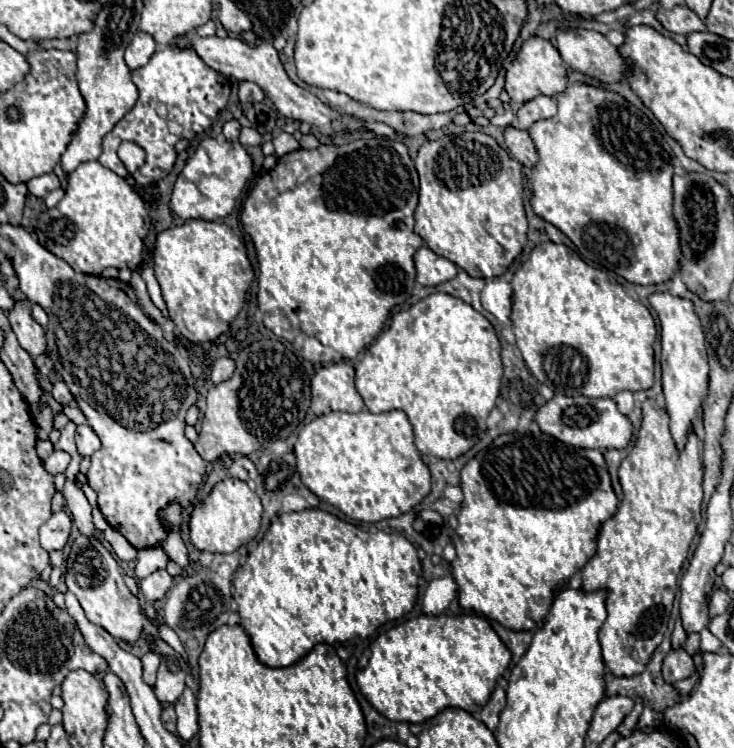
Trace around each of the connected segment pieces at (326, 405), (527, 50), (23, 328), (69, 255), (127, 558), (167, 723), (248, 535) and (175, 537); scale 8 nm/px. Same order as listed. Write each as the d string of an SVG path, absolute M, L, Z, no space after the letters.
M346 362L320 368L312 376L310 390L312 390L310 408L318 416L328 410L344 412L364 410L364 402L354 386L354 368Z
M532 36L522 44L522 48L516 54L512 66L506 70L504 90L508 92L512 102L524 104L524 102L536 98L538 94L554 96L554 94L562 92L566 88L566 84L568 84L566 68L562 66L562 58L560 58L558 50L552 46L552 42L548 42L544 38L538 38L538 36Z
M16 300L14 306L8 310L10 326L18 336L20 346L32 356L40 356L46 350L46 334L44 328L32 318L32 310L28 300Z
M84 162L68 176L64 198L34 220L34 234L40 244L66 260L76 272L102 274L104 268L130 268L142 262L144 236L150 229L150 216L142 198L124 178L104 168L100 162Z
M108 528L106 532L104 532L104 536L106 536L106 540L110 542L110 546L112 546L112 550L114 550L114 554L120 558L120 560L124 560L124 562L132 562L132 560L136 560L136 556L138 556L138 550L118 532L118 530L114 530L114 528Z
M166 706L162 710L162 724L164 724L166 730L176 732L176 714L174 714L174 708L172 706Z
M226 476L198 506L194 506L190 514L190 542L200 552L234 552L258 534L260 516L262 504L258 494L250 490L246 482Z
M172 530L168 534L168 538L164 540L162 550L168 554L170 560L174 560L176 564L180 564L182 568L188 564L188 552L186 552L186 546L184 546L184 542L182 542L182 538L180 538L178 532Z

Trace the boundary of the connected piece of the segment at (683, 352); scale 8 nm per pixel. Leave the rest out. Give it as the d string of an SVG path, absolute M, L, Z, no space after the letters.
M656 292L648 298L650 306L656 310L662 326L662 388L666 398L666 412L670 416L670 432L678 444L684 448L688 428L700 418L700 406L704 404L708 392L708 356L704 348L704 332L700 320L694 312L694 304L688 298L674 296L670 292Z

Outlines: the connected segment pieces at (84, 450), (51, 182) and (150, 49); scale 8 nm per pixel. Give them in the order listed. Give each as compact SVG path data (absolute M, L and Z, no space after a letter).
M88 424L78 426L78 430L76 430L76 448L78 448L80 456L90 456L92 452L96 452L100 448L100 438L96 436L96 432Z
M50 172L50 174L42 174L42 176L32 178L26 186L28 186L28 192L34 194L36 198L46 198L52 190L60 188L60 180L54 172Z
M136 32L132 42L128 44L126 48L126 54L124 54L124 60L128 64L130 70L136 70L140 66L146 66L150 56L156 52L156 42L150 34L146 32Z

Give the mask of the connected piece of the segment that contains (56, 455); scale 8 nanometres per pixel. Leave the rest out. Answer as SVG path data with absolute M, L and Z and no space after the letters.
M54 450L54 452L44 460L44 468L46 468L52 476L56 476L56 474L62 474L62 472L66 470L68 462L70 462L70 454L66 454L66 452L62 452L62 450Z

